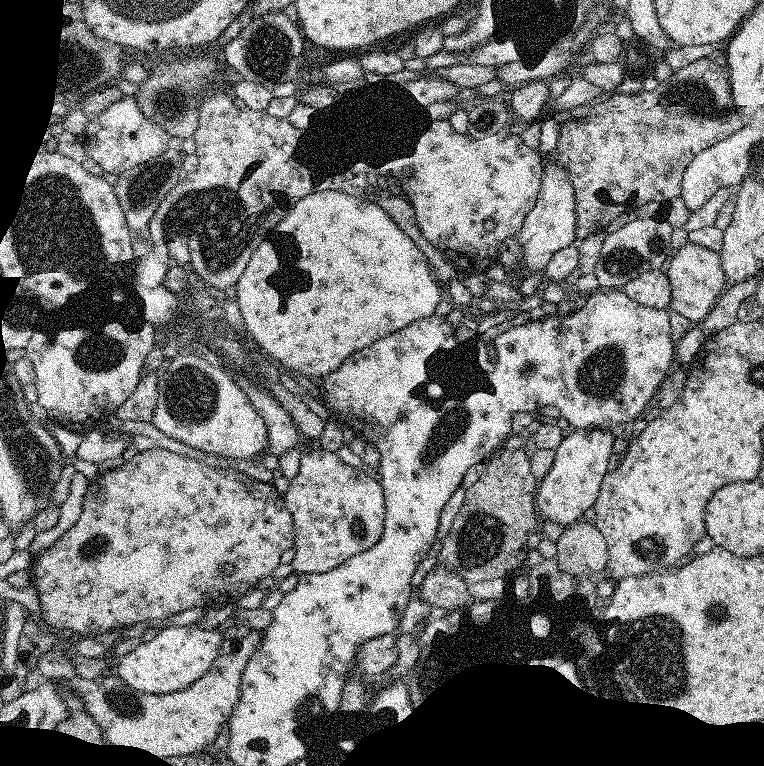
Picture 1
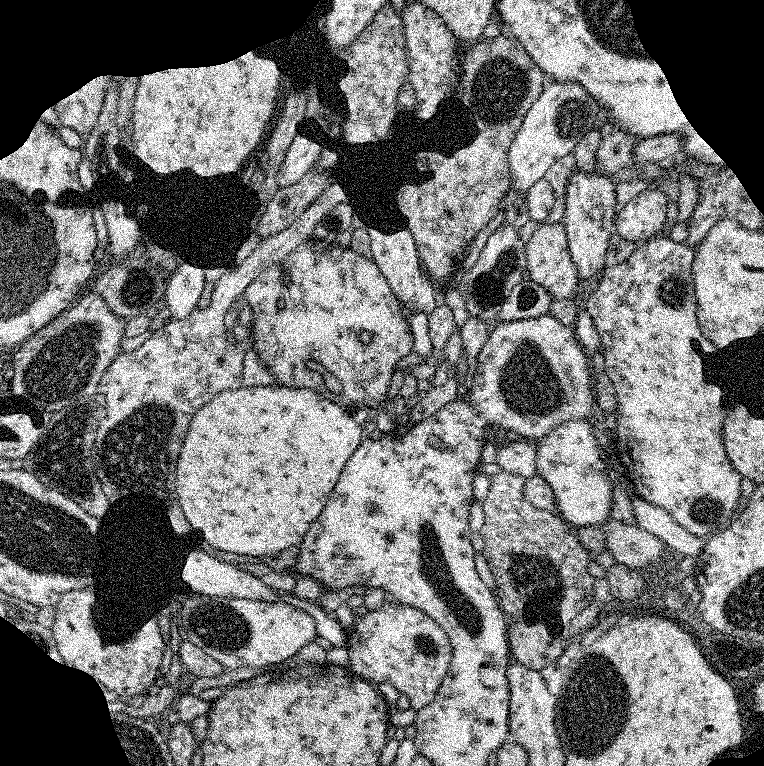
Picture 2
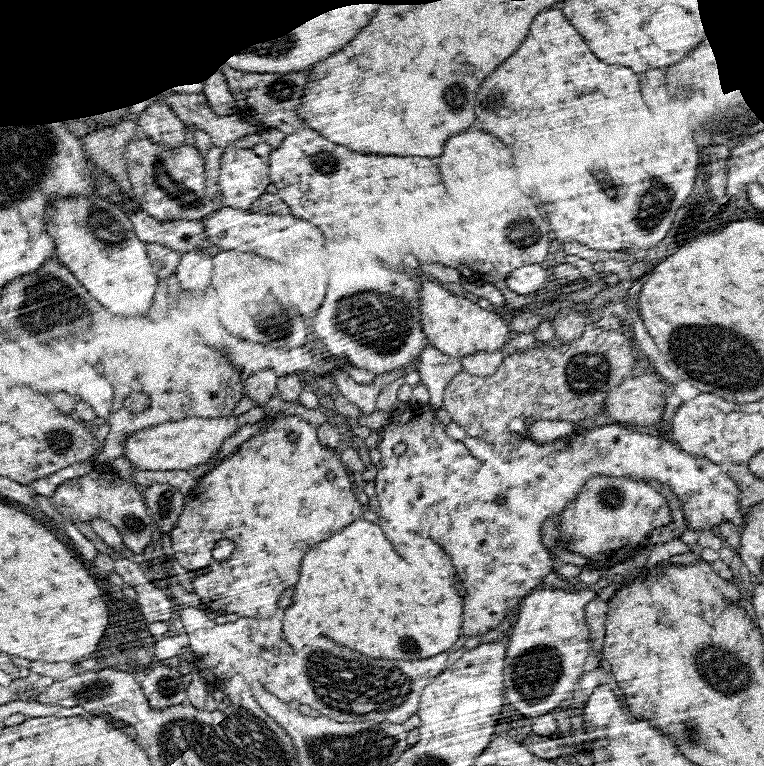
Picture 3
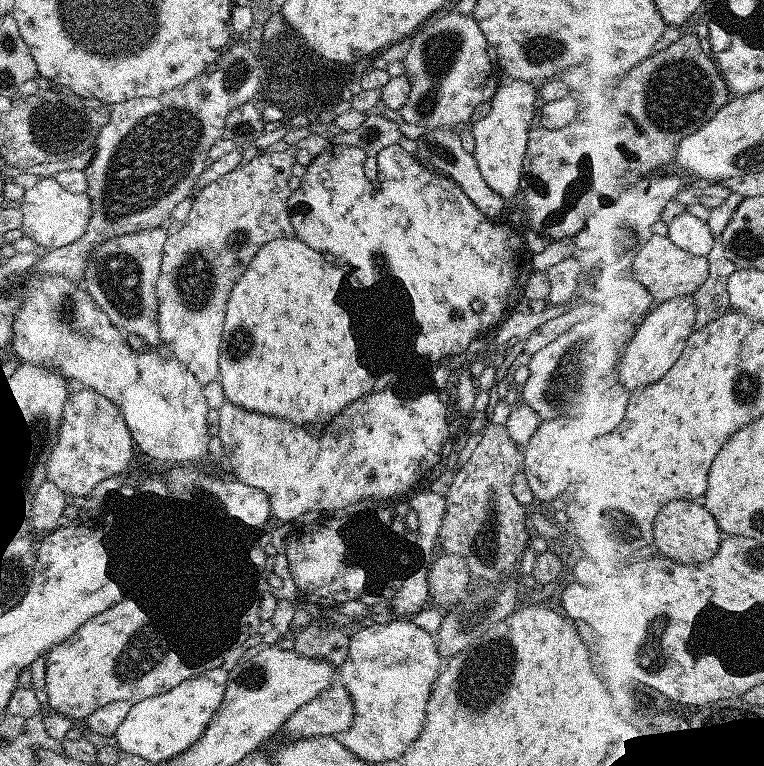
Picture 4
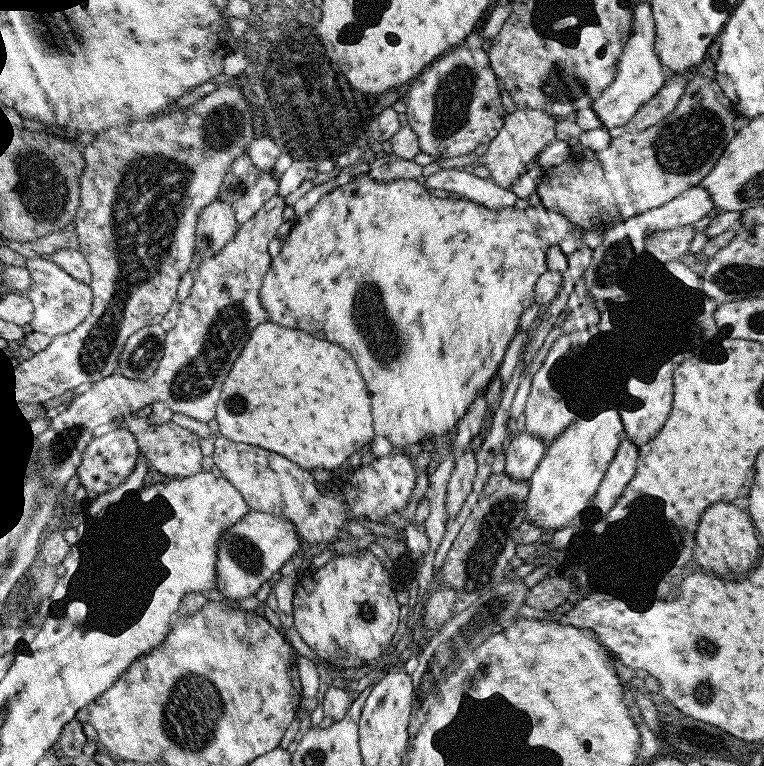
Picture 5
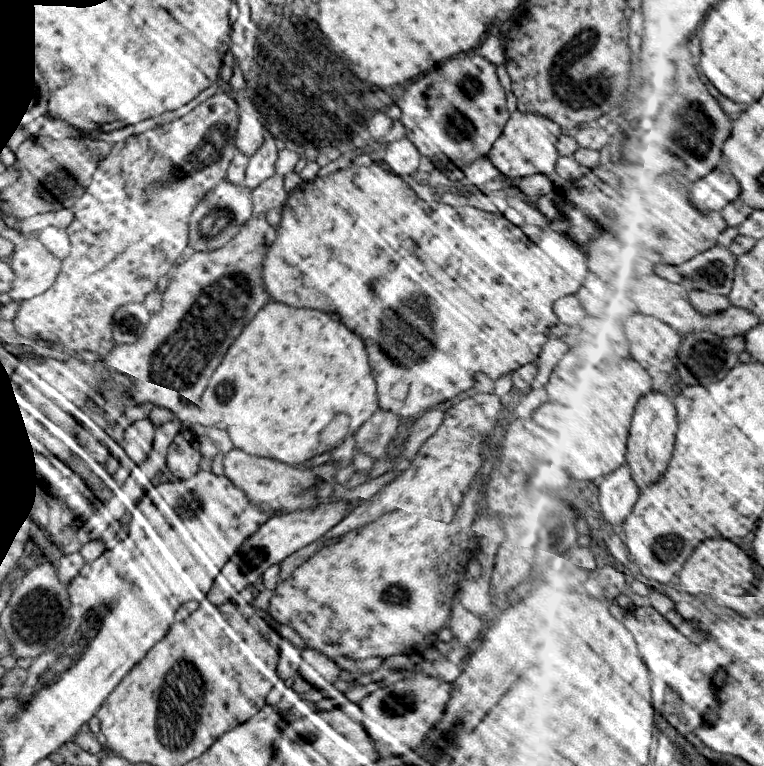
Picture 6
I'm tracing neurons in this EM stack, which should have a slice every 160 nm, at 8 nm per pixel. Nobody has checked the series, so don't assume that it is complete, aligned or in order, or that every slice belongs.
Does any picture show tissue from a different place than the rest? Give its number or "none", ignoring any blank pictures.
none

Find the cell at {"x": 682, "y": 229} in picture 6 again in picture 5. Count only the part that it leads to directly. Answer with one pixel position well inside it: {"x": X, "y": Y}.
{"x": 668, "y": 245}

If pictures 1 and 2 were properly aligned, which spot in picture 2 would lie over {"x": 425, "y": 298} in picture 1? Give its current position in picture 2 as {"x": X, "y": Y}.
{"x": 347, "y": 429}

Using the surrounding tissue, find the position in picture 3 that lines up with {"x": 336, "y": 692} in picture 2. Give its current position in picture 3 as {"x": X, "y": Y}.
{"x": 636, "y": 598}

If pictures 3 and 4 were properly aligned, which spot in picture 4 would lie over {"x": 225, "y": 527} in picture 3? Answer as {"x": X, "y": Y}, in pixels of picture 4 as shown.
{"x": 408, "y": 204}

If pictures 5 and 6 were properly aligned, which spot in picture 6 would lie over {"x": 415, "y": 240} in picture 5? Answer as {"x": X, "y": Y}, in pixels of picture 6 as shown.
{"x": 419, "y": 249}

